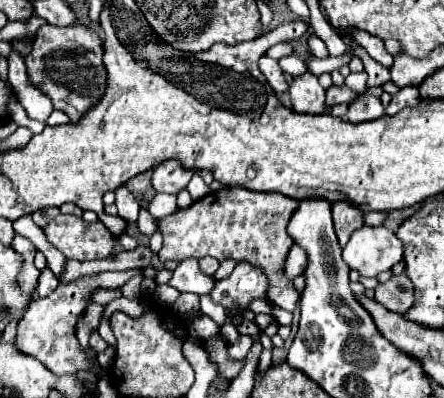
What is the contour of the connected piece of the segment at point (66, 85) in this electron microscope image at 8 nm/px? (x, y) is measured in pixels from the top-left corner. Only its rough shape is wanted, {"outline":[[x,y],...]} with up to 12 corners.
{"outline":[[44,24],[28,80],[72,122],[104,96],[102,38]]}

